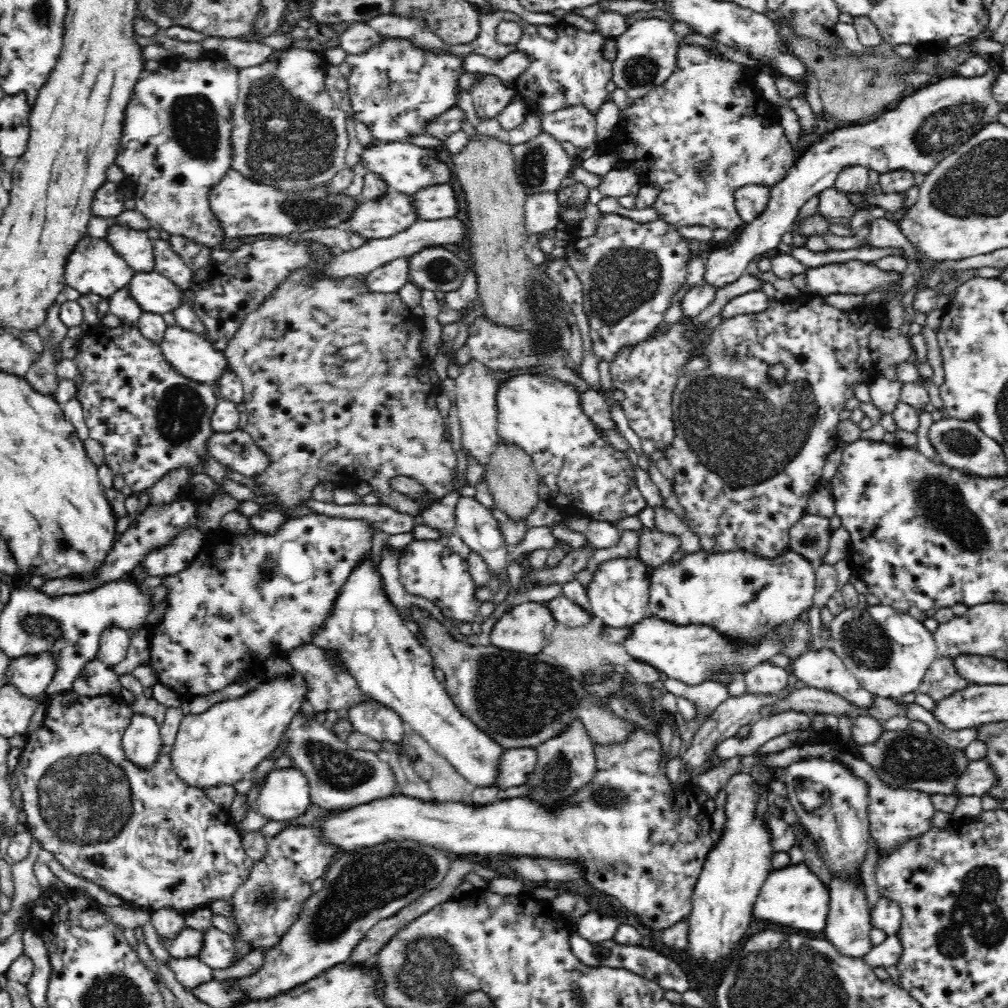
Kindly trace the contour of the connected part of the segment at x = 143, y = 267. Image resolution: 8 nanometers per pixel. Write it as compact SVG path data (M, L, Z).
M109 224L104 239L133 271L150 272L155 269L153 240L148 238L146 231L125 224Z

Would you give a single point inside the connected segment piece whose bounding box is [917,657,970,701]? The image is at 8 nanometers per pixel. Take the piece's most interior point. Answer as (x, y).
(941, 679)

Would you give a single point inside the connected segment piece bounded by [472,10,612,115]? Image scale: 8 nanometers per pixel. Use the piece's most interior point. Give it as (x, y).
(567, 68)

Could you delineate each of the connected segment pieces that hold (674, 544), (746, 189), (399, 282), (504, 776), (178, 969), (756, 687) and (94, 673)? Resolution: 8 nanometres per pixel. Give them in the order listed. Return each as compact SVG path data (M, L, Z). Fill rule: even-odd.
M643 528L642 540L638 549L638 558L647 566L660 566L669 560L681 546L679 538L670 533L663 533L658 529Z
M746 185L735 192L735 205L743 221L755 221L768 206L771 190L764 185Z
M397 258L386 266L376 268L362 277L362 287L366 291L393 294L397 293L409 280L409 259Z
M535 748L506 749L496 764L496 785L499 789L520 786L527 782L529 772L536 764Z
M170 957L167 962L170 969L174 971L178 982L188 990L198 988L200 984L213 980L213 969L197 957L182 959Z
M769 660L756 664L752 670L743 674L747 692L777 694L786 689L789 672L786 667L774 666Z
M96 658L84 664L78 678L73 682L72 691L80 696L117 696L122 688L118 678L119 675L108 664Z

